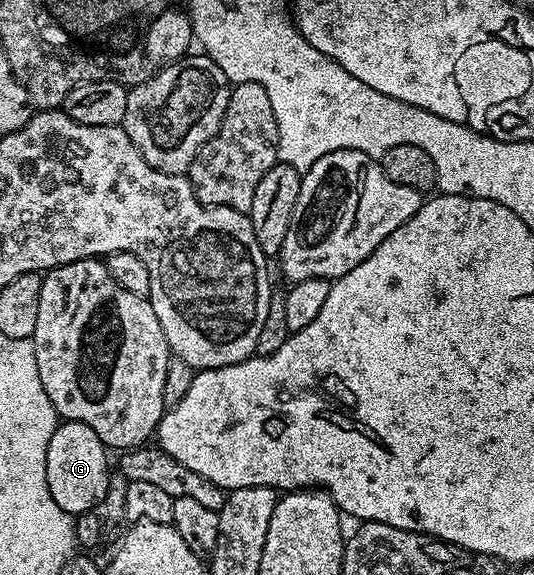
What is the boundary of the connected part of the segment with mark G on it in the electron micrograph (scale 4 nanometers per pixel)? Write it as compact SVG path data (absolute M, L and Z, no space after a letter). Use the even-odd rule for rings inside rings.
M61 422L51 436L46 453L47 487L54 503L73 517L93 512L108 491L108 456L107 446L89 424Z

